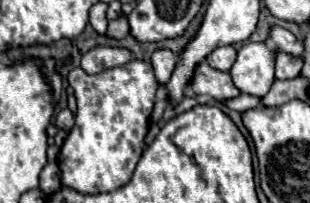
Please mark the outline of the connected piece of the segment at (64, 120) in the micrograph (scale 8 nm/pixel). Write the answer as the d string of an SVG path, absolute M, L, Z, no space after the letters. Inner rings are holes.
M62 109L56 119L54 119L54 125L62 131L70 131L72 129L72 123L74 123L74 115L70 113L70 109Z

